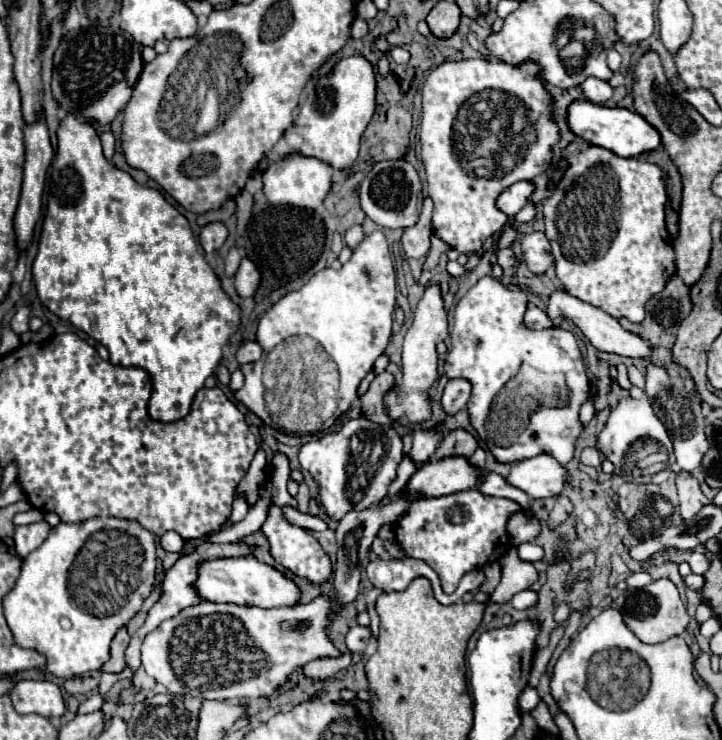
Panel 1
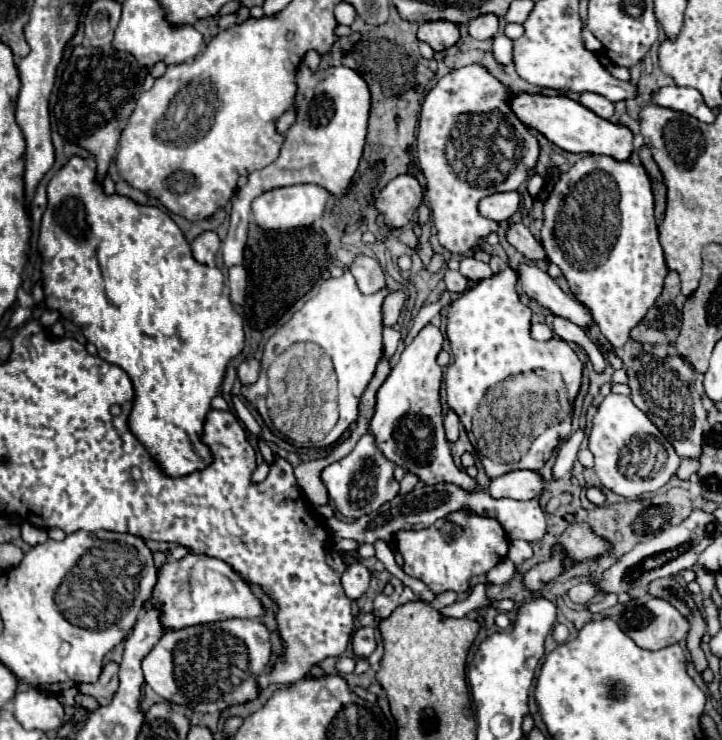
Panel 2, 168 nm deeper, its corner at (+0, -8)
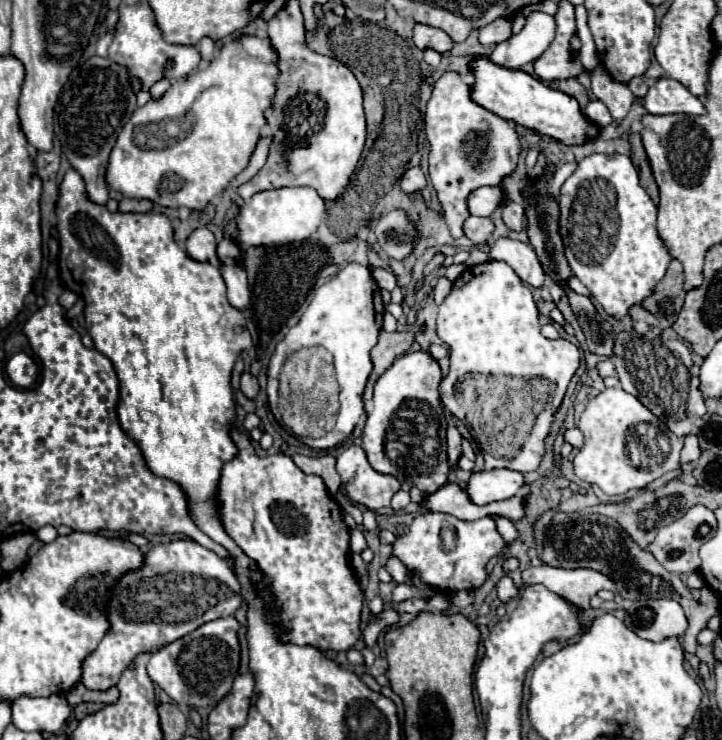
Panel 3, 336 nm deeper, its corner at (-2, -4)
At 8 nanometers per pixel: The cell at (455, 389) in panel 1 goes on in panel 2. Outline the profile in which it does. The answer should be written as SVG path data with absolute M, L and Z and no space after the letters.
M452 410L446 414L444 418L444 428L446 428L446 440L448 442L456 442L458 440L458 428L460 428L460 420L456 418L456 414L452 414Z

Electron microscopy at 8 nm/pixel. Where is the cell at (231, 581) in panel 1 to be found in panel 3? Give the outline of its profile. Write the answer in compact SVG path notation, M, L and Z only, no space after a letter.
M176 540L170 544L152 546L152 550L144 554L144 566L136 572L124 574L124 578L116 584L114 600L108 608L108 618L112 622L112 628L98 644L96 652L92 652L86 658L82 682L90 690L106 690L120 680L124 668L140 652L156 652L162 646L190 634L192 630L196 630L198 626L210 620L232 616L240 608L240 604L242 604L242 584L238 574L234 574L234 568L212 550L200 546L194 540Z

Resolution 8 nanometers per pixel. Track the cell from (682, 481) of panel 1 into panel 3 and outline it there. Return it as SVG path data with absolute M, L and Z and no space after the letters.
M694 434L686 436L684 438L684 448L682 448L682 456L680 456L680 462L682 464L688 464L688 462L696 462L700 458L702 450L698 446L698 438Z

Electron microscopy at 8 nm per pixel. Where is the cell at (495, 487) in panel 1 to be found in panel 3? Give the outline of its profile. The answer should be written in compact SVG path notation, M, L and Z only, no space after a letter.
M426 350L394 360L374 386L374 398L362 432L362 448L374 470L406 480L426 494L436 492L450 474L446 442L440 442L446 438L446 416L438 394L440 382L440 364Z

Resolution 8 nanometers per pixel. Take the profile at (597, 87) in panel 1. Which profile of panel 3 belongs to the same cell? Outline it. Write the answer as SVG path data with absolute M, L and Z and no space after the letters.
M590 100L588 106L584 108L584 114L588 116L590 122L594 122L594 124L598 124L598 126L602 126L602 128L612 122L612 116L610 116L606 104L600 102L600 100Z

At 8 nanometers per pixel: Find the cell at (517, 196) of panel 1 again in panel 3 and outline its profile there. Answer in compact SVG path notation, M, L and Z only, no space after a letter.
M482 186L470 194L468 210L472 216L490 216L504 200L506 192L500 186Z

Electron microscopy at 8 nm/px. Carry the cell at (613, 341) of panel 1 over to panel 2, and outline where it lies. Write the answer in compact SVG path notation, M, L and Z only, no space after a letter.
M524 262L518 266L518 276L522 282L522 290L530 298L538 300L544 308L548 308L554 316L564 316L578 326L590 326L592 318L584 310L584 306L570 294L562 292L546 270L538 268L532 262Z

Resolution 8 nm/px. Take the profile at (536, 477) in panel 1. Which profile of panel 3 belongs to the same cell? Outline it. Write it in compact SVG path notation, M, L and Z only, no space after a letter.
M490 470L476 472L468 480L466 492L474 504L490 504L494 500L506 500L518 494L524 486L524 474L516 470Z

